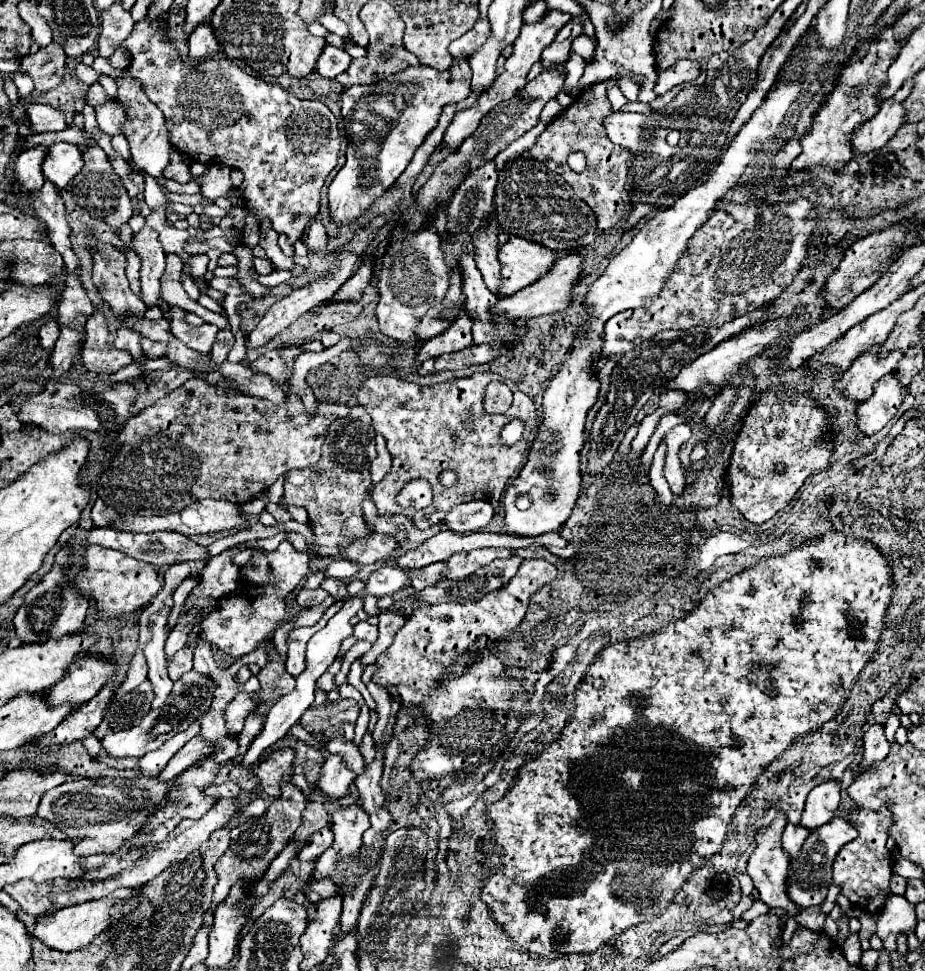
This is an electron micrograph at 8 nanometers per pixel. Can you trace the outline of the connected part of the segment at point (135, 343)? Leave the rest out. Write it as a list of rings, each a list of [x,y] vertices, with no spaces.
[[[121,323],[121,327],[119,327],[119,331],[117,331],[117,337],[115,337],[115,343],[113,343],[113,345],[115,345],[117,349],[129,351],[129,353],[133,355],[135,361],[143,361],[145,355],[143,355],[141,345],[139,345],[141,339],[143,339],[143,337],[141,337],[137,331],[133,331],[133,329],[129,329],[127,325]]]

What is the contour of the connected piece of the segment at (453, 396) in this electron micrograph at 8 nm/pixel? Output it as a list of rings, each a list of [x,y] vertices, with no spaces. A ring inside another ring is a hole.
[[[475,373],[469,379],[457,379],[433,387],[419,387],[393,375],[373,375],[367,377],[359,389],[359,405],[363,405],[373,419],[375,431],[387,439],[387,451],[393,457],[389,473],[373,489],[377,515],[401,509],[395,497],[405,483],[413,479],[427,479],[433,487],[433,503],[427,509],[407,511],[419,530],[437,525],[445,513],[461,501],[487,501],[497,513],[505,487],[525,459],[531,433],[537,431],[537,425],[541,423],[541,415],[537,413],[531,397],[521,393],[511,379],[497,373]],[[491,381],[501,381],[513,391],[513,405],[507,413],[489,415],[483,409],[483,393]],[[513,419],[521,419],[525,423],[525,433],[515,445],[505,445],[501,441],[501,429]],[[445,469],[451,469],[457,475],[453,487],[443,487],[439,483],[439,473]]]

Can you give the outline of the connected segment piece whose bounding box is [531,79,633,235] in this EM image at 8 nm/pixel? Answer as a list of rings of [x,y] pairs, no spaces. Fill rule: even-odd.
[[[609,79],[605,83],[595,83],[591,85],[591,89],[581,91],[581,95],[575,99],[575,103],[571,107],[567,107],[555,121],[551,121],[547,125],[547,129],[539,135],[537,143],[531,147],[531,155],[543,163],[545,167],[553,169],[553,173],[559,173],[565,183],[577,193],[577,197],[581,201],[585,201],[595,217],[597,217],[597,229],[599,235],[609,233],[625,215],[629,209],[629,199],[631,199],[631,191],[623,189],[627,179],[629,179],[629,161],[631,161],[631,153],[625,151],[625,147],[621,145],[613,145],[609,141],[609,137],[605,135],[605,127],[601,125],[601,121],[613,113],[611,103],[607,99],[607,87],[617,85],[615,79]],[[581,151],[587,159],[587,167],[583,173],[573,173],[569,171],[567,165],[567,157],[569,153]]]

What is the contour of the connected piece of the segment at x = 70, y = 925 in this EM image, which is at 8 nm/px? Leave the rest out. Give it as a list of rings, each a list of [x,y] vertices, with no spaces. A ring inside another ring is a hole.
[[[115,889],[109,897],[85,901],[79,905],[63,907],[55,911],[51,917],[39,917],[33,935],[41,939],[45,945],[57,951],[77,951],[85,945],[89,945],[101,931],[105,931],[113,921],[119,921],[127,911],[133,911],[139,907],[139,889]]]

